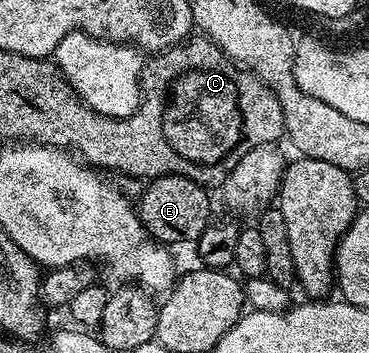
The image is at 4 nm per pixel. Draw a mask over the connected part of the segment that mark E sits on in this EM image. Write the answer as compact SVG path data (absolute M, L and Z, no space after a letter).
M177 173L165 177L154 177L147 182L144 194L138 200L140 221L151 236L161 243L168 241L188 241L194 243L206 231L213 220L212 201L208 198L209 190L205 186L194 183L194 179L186 179Z

